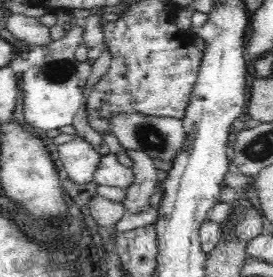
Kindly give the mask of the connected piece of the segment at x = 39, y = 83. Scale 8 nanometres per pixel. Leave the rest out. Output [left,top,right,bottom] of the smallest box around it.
[23,23,93,129]

